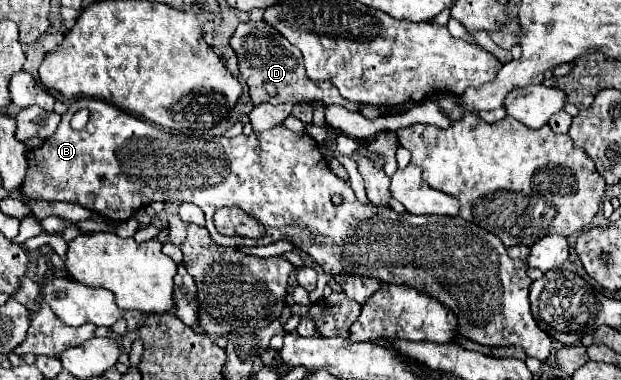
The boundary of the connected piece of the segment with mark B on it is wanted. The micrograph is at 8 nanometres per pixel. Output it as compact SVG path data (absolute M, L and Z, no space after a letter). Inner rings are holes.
M79 99L79 101L75 101L75 103L69 105L67 113L63 115L63 121L61 121L59 129L57 129L57 131L55 131L41 147L25 151L25 157L27 157L27 165L29 165L29 167L27 167L27 175L25 175L23 183L21 183L21 193L23 193L23 197L27 197L27 199L31 199L31 201L37 201L37 199L39 199L39 201L47 201L47 203L53 203L53 201L71 201L71 203L79 203L81 207L85 207L85 209L89 209L89 211L93 211L93 213L99 213L99 215L103 215L103 217L107 217L107 219L111 219L111 221L115 221L115 223L117 223L117 221L119 221L119 223L121 223L121 221L127 221L129 217L133 217L133 213L135 213L137 209L149 205L149 203L153 203L153 201L165 201L165 203L167 203L167 201L177 201L177 203L187 201L187 203L193 203L193 205L197 205L197 207L203 209L205 219L207 219L207 231L211 233L211 237L213 237L213 241L215 241L217 245L225 245L225 247L249 245L249 247L251 247L251 245L269 245L269 243L275 243L275 241L289 241L289 243L293 243L299 251L311 255L311 257L323 267L323 271L329 273L337 283L341 283L341 277L343 277L343 275L373 277L373 279L377 279L377 281L381 281L381 283L389 283L389 285L407 285L407 287L413 287L413 289L417 289L417 291L421 291L421 293L427 293L427 295L435 297L437 301L441 301L443 305L447 305L447 307L459 317L459 333L465 335L467 339L475 341L475 343L489 345L489 347L521 345L521 347L525 349L527 357L535 357L535 359L539 359L539 361L545 361L545 359L551 355L551 351L553 351L553 341L551 341L551 337L549 337L545 331L541 331L541 329L537 327L537 323L535 323L535 319L533 319L533 315L531 315L531 309L529 309L529 285L531 285L531 279L527 277L527 263L521 261L521 259L517 259L517 261L511 259L511 257L507 255L505 245L501 243L501 239L499 239L497 235L493 235L493 233L489 233L489 231L485 231L485 229L481 229L481 227L477 227L477 225L473 225L473 223L469 223L469 221L465 221L465 219L461 219L459 215L457 215L457 217L447 217L447 215L413 215L413 213L409 213L409 211L397 213L397 211L393 211L393 209L387 207L387 205L375 205L375 203L371 203L371 201L361 203L361 201L355 197L355 193L353 193L349 181L343 181L343 179L339 179L335 173L331 173L331 169L329 169L329 165L327 165L327 159L323 157L321 149L317 147L317 143L315 143L307 133L295 133L295 131L285 129L283 125L277 125L277 127L273 127L273 129L269 129L269 131L263 131L263 133L251 133L249 137L239 135L239 137L235 137L235 139L225 139L225 137L209 137L209 139L199 137L199 139L197 139L197 137L187 137L187 135L171 133L171 131L167 131L167 129L163 129L163 127L159 127L159 125L151 125L151 123L147 123L147 121L141 121L141 119L137 119L137 117L133 117L133 115L121 111L119 107L113 107L113 105L105 103L105 101L97 101L97 99ZM83 107L89 109L89 113L91 113L91 117L89 117L89 121L87 121L87 127L81 129L81 131L73 131L71 125L69 125L69 121L71 121L73 113L79 111L79 109L83 109ZM255 147L261 147L261 153L255 153ZM335 193L343 195L343 199L345 199L343 205L339 205L339 207L331 205L331 195L335 195ZM219 207L241 207L243 211L247 211L249 215L257 217L257 219L267 227L267 235L265 235L263 239L249 239L249 237L225 237L225 235L217 233L217 229L215 229L215 225L213 225L213 213L215 213L215 209L219 209Z

